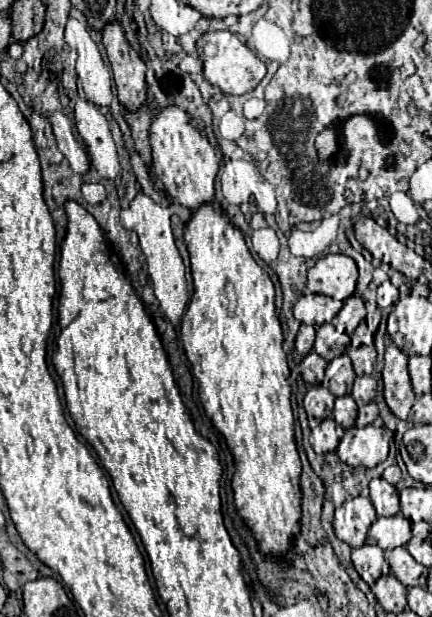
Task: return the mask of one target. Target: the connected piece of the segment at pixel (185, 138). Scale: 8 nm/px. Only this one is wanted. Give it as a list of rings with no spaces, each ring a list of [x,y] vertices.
[[[176,106],[160,110],[150,128],[150,144],[154,174],[176,204],[182,204],[190,212],[196,212],[202,204],[214,202],[214,180],[218,174],[220,158],[216,156],[216,150],[210,146],[210,142],[202,136],[202,132],[192,128],[190,116],[184,110]]]

